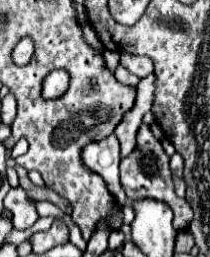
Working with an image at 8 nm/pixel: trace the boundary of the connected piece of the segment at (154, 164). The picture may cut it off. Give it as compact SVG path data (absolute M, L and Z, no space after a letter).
M145 123L140 126L138 144L136 144L134 152L121 160L119 169L122 187L130 200L132 200L132 196L160 196L164 202L168 202L168 206L174 212L174 228L178 232L188 228L188 224L192 220L192 208L184 198L176 196L172 172L170 172L170 156L164 152L161 142L155 138Z

